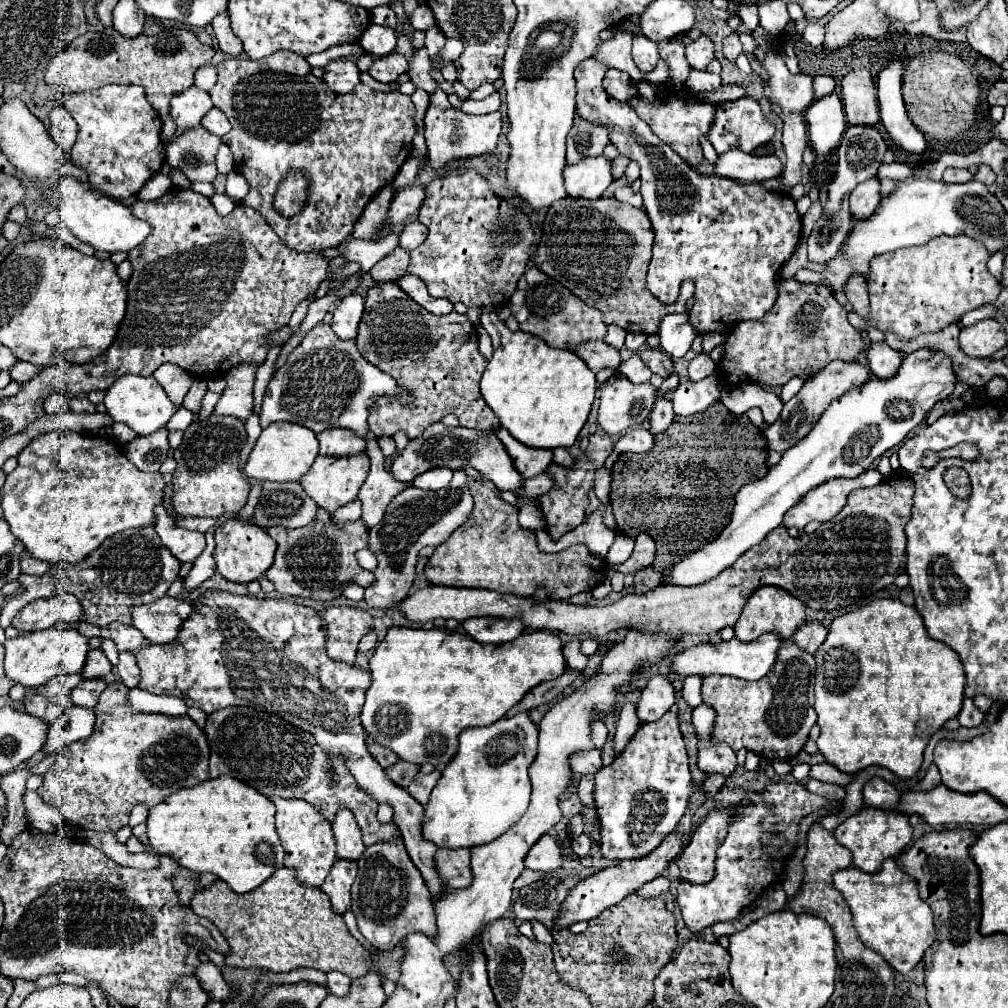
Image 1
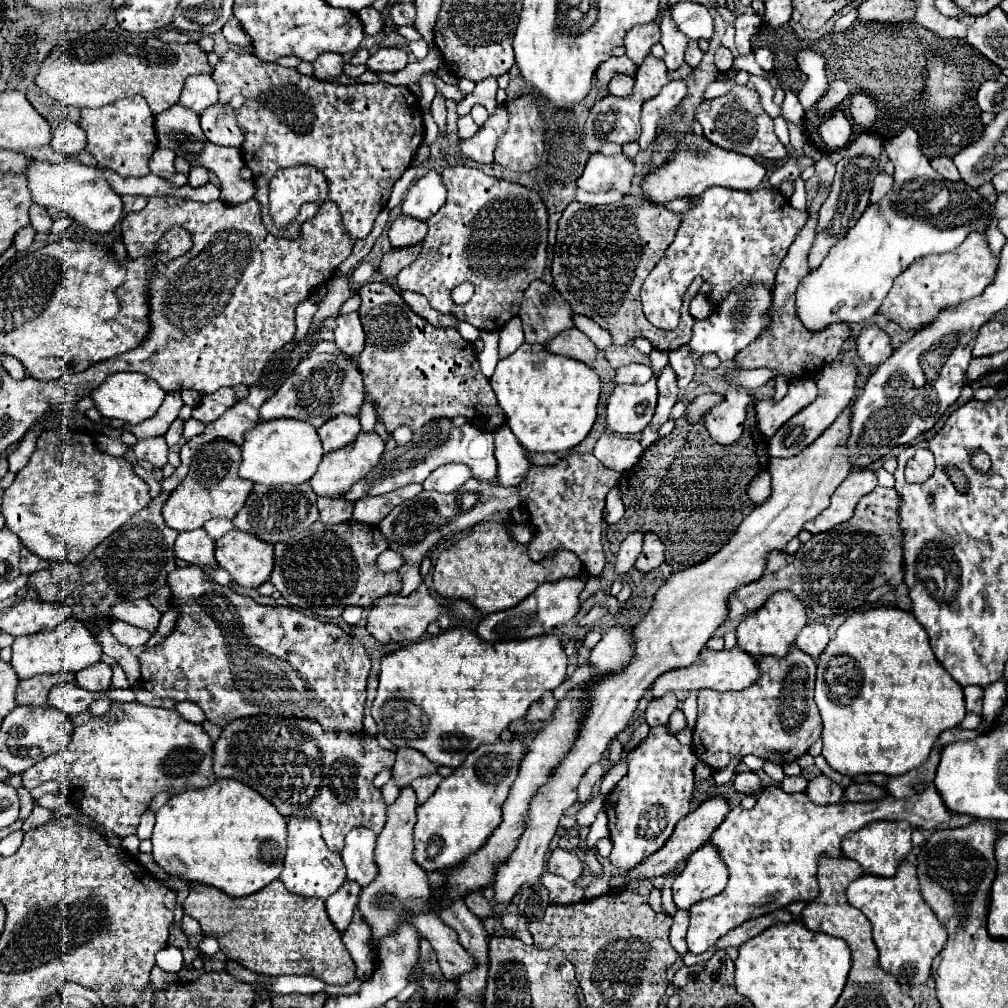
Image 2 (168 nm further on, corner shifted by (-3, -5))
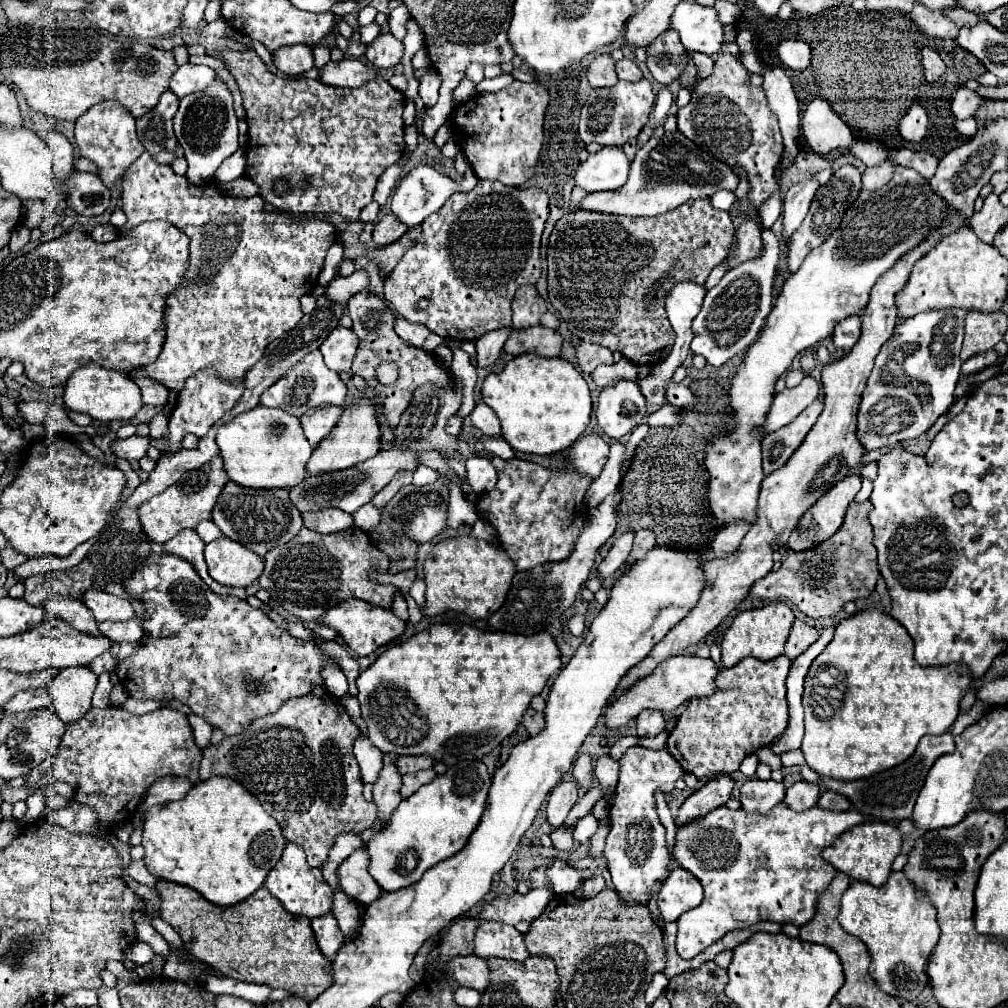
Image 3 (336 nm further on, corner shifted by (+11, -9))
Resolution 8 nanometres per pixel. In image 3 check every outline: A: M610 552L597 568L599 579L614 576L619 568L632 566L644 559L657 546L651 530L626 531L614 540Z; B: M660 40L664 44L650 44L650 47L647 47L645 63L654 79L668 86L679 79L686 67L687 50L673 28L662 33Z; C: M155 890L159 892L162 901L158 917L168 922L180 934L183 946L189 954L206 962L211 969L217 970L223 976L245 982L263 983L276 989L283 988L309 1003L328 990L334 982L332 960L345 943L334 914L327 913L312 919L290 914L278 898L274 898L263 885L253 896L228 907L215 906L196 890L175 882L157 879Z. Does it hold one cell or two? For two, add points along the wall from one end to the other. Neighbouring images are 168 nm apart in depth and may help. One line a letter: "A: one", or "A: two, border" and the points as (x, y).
A: two, border (635, 531), (631, 549), (625, 561), (626, 565)
B: one
C: two, border (311, 919), (310, 927), (314, 934), (315, 942), (331, 961)

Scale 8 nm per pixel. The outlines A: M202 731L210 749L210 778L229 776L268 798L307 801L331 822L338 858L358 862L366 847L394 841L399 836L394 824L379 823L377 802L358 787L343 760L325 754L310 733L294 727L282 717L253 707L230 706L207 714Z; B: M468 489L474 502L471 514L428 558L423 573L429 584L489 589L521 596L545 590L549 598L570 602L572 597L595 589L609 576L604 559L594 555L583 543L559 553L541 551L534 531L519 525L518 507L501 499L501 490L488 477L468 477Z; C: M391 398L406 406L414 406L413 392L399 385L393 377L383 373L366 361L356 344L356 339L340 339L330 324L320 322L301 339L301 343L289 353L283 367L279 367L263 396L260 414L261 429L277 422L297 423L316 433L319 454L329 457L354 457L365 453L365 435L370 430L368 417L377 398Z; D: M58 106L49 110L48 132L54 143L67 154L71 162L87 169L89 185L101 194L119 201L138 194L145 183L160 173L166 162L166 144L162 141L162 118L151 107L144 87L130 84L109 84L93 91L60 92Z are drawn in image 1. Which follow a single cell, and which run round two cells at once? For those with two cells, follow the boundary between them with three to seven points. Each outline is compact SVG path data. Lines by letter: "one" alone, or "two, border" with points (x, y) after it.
A: two, border (331, 822), (337, 808), (340, 805), (346, 806), (353, 813), (362, 842), (366, 846)
B: one
C: two, border (316, 434), (327, 428), (338, 427), (354, 432), (363, 440)
D: two, border (58, 106), (61, 105), (72, 116), (77, 125), (76, 137), (67, 154)

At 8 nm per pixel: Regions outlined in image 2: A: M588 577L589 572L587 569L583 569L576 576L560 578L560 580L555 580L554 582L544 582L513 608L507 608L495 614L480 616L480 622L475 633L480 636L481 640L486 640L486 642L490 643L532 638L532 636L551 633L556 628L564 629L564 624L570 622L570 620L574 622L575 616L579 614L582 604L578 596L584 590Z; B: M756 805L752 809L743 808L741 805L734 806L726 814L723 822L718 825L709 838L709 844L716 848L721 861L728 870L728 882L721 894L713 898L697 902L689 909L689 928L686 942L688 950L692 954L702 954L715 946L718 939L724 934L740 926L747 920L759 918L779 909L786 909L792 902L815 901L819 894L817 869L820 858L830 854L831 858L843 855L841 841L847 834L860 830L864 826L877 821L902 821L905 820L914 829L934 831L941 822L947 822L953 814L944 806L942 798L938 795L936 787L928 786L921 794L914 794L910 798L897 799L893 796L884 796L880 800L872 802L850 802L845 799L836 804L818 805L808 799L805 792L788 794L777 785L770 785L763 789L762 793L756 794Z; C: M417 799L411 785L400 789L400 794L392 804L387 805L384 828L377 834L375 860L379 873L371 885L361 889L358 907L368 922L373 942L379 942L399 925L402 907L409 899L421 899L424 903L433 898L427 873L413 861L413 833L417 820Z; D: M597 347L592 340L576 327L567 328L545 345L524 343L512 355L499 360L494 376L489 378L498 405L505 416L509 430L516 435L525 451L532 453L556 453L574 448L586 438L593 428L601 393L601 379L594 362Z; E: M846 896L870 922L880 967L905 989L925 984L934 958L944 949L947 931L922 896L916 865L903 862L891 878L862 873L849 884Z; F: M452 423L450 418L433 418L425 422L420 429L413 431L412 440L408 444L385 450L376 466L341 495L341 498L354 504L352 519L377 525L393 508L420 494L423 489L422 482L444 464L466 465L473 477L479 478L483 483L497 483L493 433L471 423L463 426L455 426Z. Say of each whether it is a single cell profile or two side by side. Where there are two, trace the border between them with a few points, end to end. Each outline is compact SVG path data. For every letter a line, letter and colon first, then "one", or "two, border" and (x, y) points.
A: one
B: one
C: one
D: two, border (545, 345), (547, 351), (578, 359), (593, 367)
E: one
F: two, border (421, 484), (417, 482), (407, 483), (387, 493), (366, 496), (353, 503)

